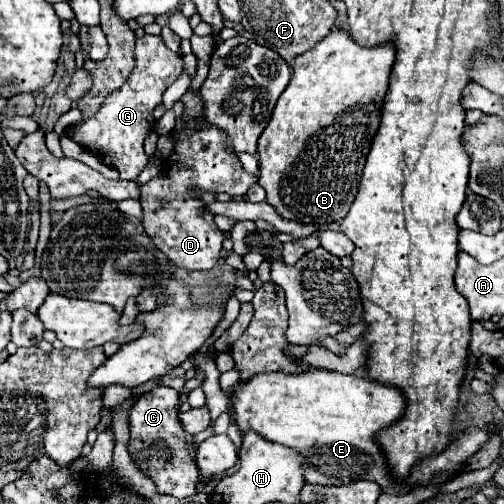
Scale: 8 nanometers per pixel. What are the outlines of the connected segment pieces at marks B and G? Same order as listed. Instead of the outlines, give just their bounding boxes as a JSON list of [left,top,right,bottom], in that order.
[[257,31,395,225],[73,35,183,181]]

